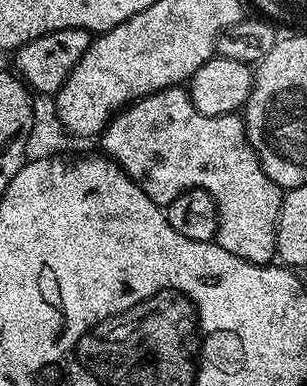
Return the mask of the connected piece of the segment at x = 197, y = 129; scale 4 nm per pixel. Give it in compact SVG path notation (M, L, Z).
M186 86L166 87L124 107L103 128L102 139L102 154L109 159L114 159L117 166L125 171L127 176L134 179L153 202L166 205L183 191L194 187L205 189L213 197L219 214L217 236L219 246L250 263L267 265L276 258L275 222L279 219L284 192L276 183L269 181L265 169L255 155L255 150L249 145L247 129L243 126L243 120L238 114L197 113L191 100L190 90Z

